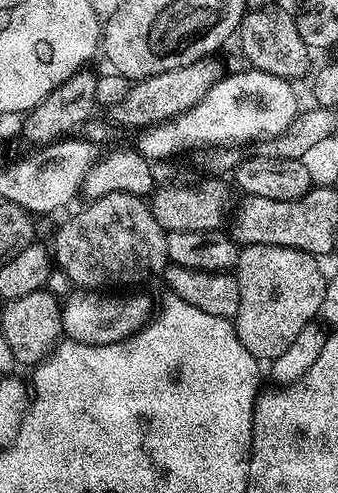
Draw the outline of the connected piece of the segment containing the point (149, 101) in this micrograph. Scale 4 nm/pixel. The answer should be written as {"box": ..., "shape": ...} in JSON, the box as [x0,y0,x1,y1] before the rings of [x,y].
{"box":[109,57,224,129],"shape":[[[214,57],[198,59],[192,65],[168,69],[168,73],[156,73],[147,79],[137,80],[130,86],[128,93],[124,93],[121,101],[116,101],[116,105],[109,107],[109,122],[118,129],[121,127],[141,129],[154,126],[166,119],[176,118],[177,115],[192,109],[217,82],[223,79],[224,70],[216,60]]]}

